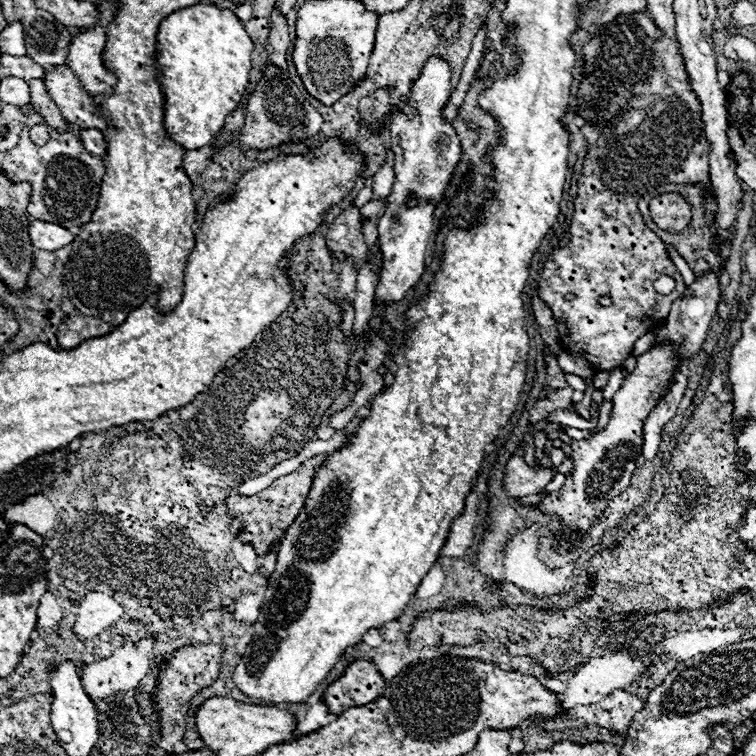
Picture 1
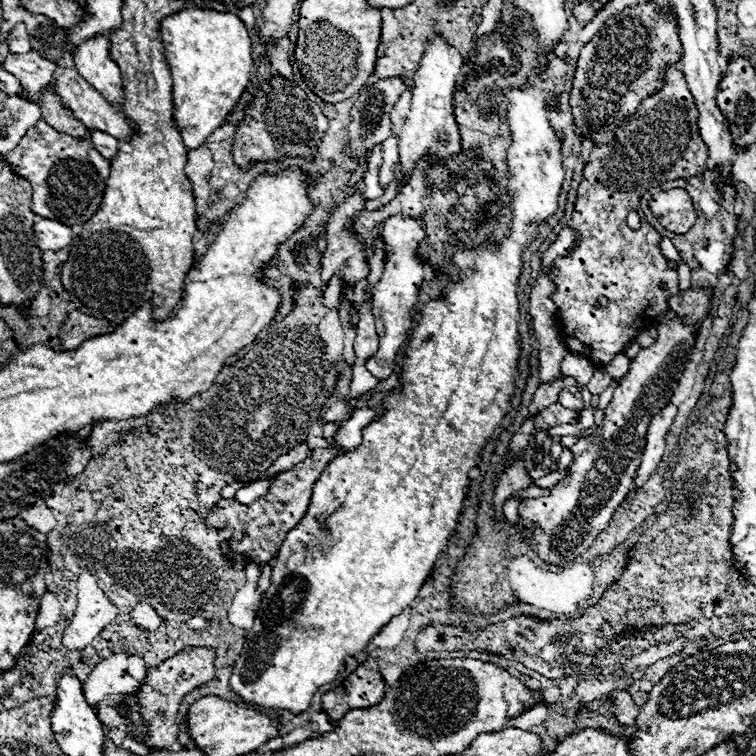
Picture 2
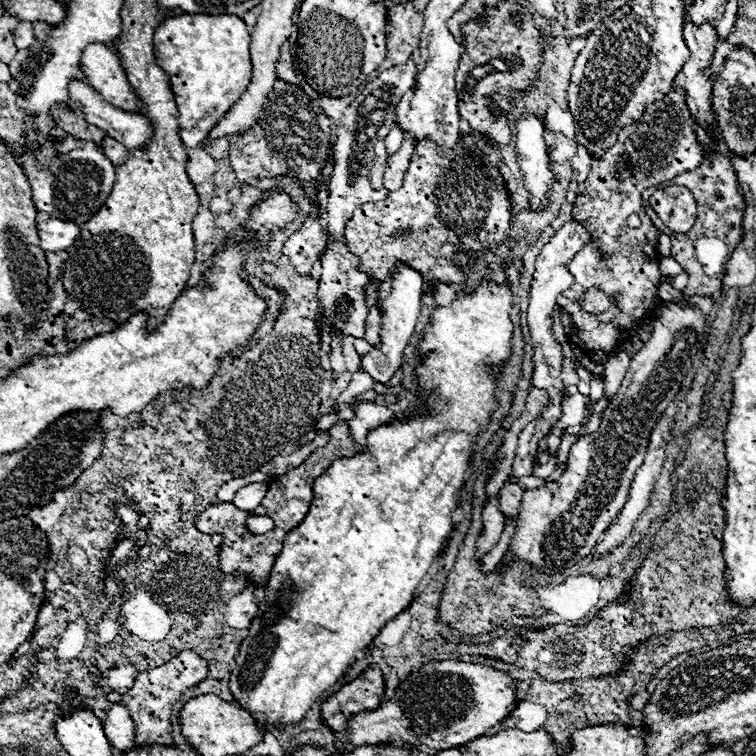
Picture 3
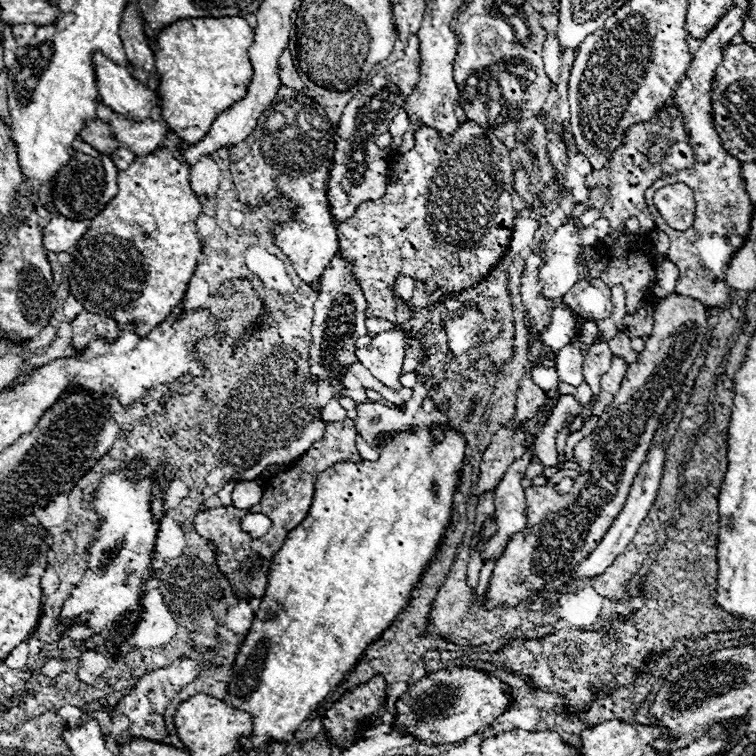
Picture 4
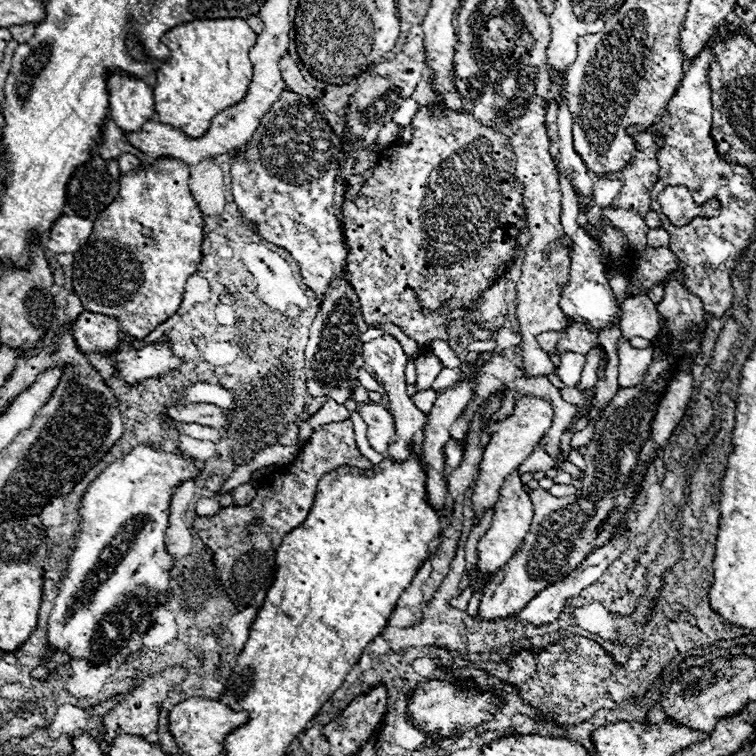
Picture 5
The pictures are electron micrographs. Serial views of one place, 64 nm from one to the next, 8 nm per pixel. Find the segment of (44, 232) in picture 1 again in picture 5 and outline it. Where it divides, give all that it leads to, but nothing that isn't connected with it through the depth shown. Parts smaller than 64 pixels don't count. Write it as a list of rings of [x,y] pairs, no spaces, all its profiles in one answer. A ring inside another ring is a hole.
[[[60,216],[52,226],[48,238],[44,238],[44,248],[54,254],[76,252],[84,246],[92,232],[92,222],[80,216]]]

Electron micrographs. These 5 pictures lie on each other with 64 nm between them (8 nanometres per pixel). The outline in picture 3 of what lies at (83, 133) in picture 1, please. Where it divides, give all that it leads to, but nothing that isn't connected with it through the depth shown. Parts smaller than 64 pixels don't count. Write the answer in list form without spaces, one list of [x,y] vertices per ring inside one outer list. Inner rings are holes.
[[[106,138],[106,142],[102,144],[102,152],[104,152],[116,166],[120,166],[120,164],[124,164],[124,162],[128,160],[128,150],[126,150],[120,142],[116,142],[116,140],[112,140],[112,138]]]

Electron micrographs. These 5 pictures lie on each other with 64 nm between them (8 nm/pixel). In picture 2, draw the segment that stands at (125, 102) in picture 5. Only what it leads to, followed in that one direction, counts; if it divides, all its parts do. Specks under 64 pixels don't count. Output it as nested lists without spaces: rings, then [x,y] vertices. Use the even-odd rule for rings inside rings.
[[[106,36],[90,38],[86,44],[78,46],[74,54],[74,68],[108,102],[124,104],[122,74],[110,58],[110,40]]]

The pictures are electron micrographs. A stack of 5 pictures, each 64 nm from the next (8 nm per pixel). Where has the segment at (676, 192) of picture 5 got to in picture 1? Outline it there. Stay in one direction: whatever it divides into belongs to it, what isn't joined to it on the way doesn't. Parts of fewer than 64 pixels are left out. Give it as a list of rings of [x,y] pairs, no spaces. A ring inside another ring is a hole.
[[[668,192],[650,200],[650,216],[662,230],[682,232],[692,220],[692,210],[682,194]]]

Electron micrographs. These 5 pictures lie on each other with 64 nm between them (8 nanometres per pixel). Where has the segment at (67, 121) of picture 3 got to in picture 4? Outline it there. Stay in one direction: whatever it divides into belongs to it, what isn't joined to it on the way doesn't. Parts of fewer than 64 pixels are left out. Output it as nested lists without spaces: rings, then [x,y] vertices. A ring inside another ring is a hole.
[[[100,120],[88,122],[86,128],[80,132],[80,136],[84,142],[92,144],[92,148],[96,148],[98,152],[104,152],[104,156],[112,156],[112,152],[116,152],[116,148],[122,146],[120,142],[116,142],[110,126],[100,122]]]

